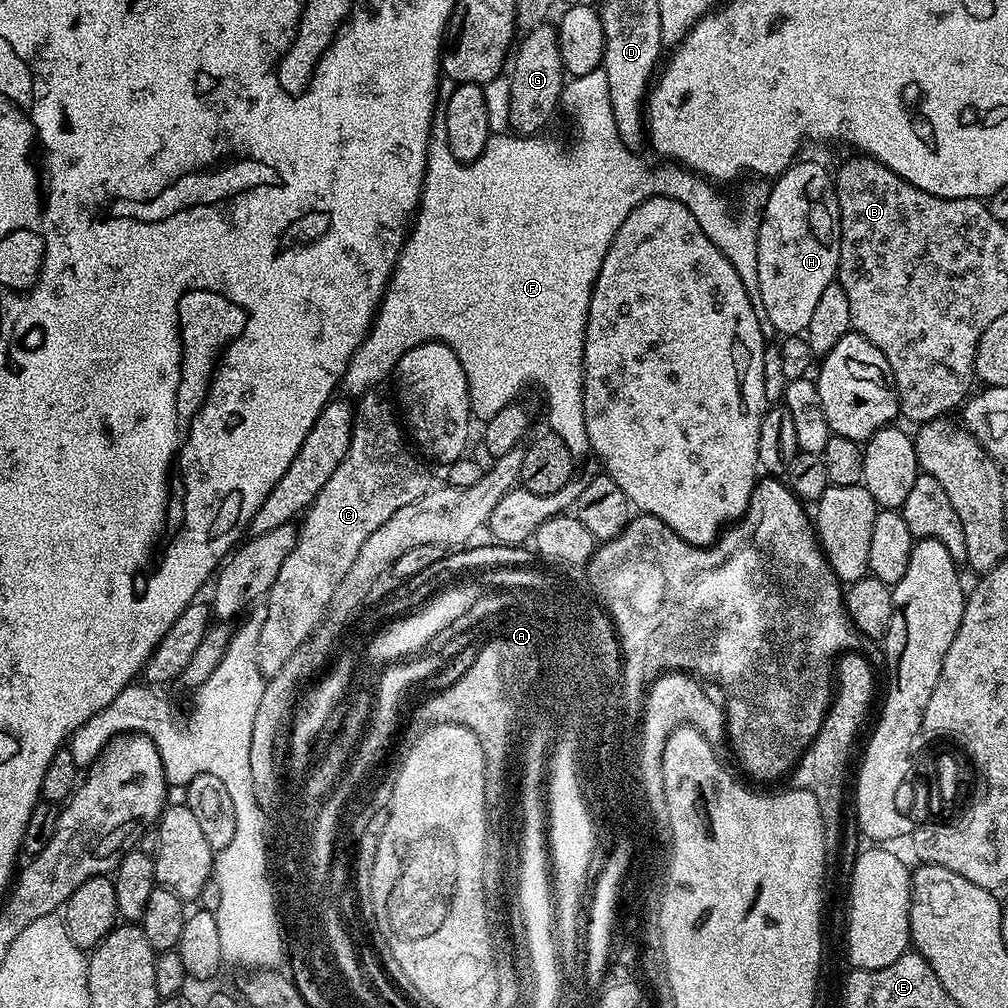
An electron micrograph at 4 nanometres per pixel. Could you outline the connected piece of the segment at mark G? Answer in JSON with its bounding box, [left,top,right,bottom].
[510,23,566,135]

